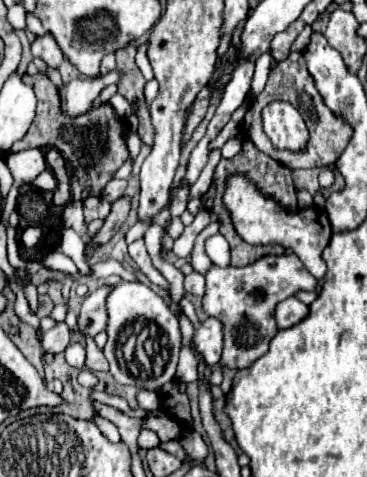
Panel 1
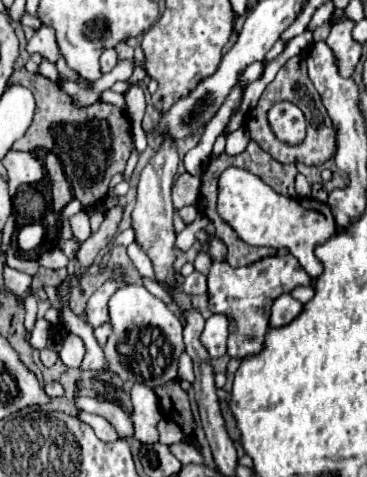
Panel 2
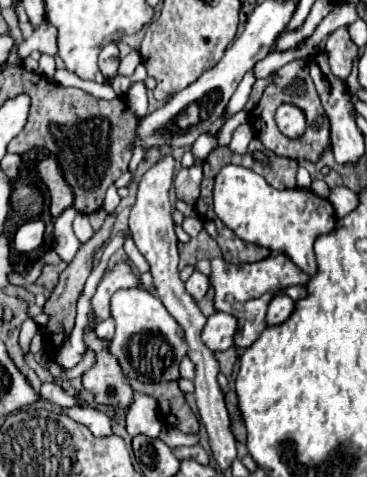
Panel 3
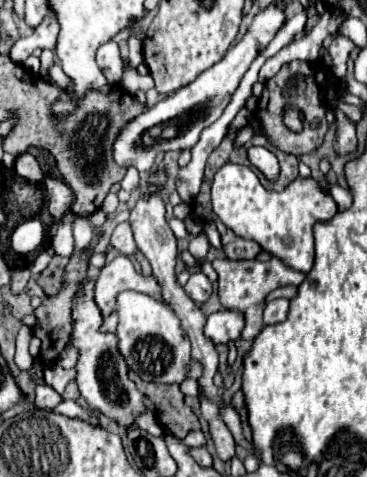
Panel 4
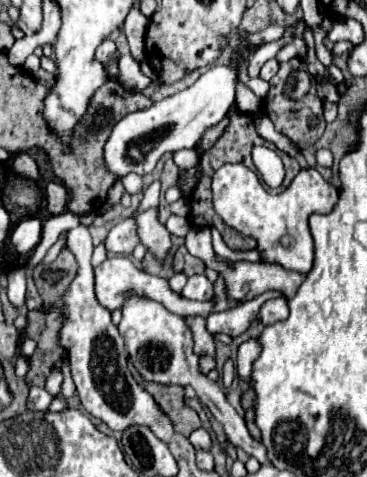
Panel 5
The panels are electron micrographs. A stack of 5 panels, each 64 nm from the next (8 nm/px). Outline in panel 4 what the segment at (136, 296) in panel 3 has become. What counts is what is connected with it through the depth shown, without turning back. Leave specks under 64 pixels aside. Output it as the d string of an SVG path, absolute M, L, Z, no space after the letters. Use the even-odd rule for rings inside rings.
M120 292L116 296L116 314L118 314L118 352L126 360L128 368L134 370L144 382L160 384L180 384L186 378L190 358L190 340L184 336L176 314L160 300L142 294L142 292Z

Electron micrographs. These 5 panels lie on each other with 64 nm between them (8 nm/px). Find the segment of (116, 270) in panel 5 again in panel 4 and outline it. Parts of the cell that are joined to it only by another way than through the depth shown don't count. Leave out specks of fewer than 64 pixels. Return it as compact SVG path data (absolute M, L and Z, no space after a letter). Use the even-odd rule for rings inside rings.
M118 256L100 270L100 276L96 280L94 302L100 308L102 316L110 316L110 312L114 312L116 294L124 290L144 292L160 300L160 284L152 276L146 278L140 272L136 272L130 258Z

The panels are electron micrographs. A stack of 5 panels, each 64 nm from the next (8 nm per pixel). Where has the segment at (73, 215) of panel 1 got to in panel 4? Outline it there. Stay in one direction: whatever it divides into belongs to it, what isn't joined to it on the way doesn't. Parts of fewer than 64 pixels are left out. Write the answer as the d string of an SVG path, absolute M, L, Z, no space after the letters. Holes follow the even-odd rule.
M78 216L74 220L74 240L76 240L76 250L82 250L90 244L90 240L94 238L94 228L90 226L90 222L82 216Z

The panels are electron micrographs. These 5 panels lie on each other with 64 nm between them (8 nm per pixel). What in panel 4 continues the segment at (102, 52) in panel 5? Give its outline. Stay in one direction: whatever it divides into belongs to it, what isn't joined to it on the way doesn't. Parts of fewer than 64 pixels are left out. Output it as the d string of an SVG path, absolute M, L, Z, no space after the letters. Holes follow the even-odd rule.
M114 40L98 48L98 66L104 72L108 84L114 86L122 78L122 58L120 58L118 44Z

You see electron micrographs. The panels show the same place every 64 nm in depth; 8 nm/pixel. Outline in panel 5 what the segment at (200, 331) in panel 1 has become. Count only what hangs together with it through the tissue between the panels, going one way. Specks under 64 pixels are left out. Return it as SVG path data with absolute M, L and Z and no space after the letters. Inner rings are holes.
M266 292L250 302L242 302L230 310L224 310L224 312L212 312L208 318L206 318L206 330L210 334L228 334L232 338L244 334L248 330L248 326L254 322L254 318L258 316L258 310L260 306L270 300L270 298L276 298L280 296L282 292Z

